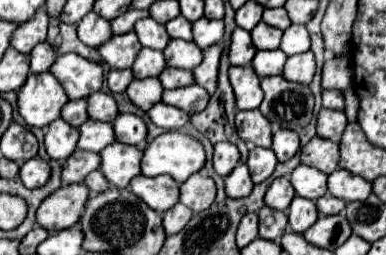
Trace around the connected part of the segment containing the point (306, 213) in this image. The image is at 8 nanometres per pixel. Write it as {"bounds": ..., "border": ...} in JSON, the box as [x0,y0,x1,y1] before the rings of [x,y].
{"bounds":[289,197,317,233],"border":[[[293,197],[289,205],[289,225],[297,233],[305,233],[317,221],[317,207],[311,199]]]}

